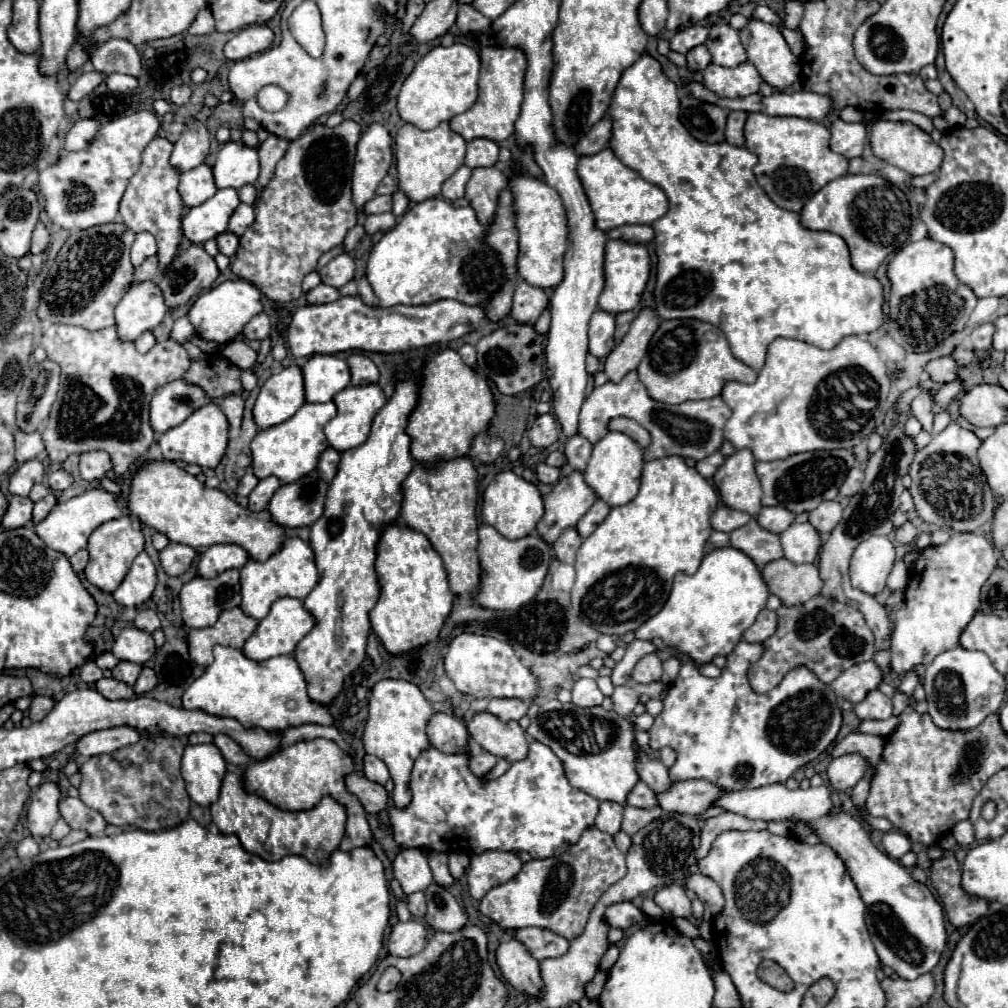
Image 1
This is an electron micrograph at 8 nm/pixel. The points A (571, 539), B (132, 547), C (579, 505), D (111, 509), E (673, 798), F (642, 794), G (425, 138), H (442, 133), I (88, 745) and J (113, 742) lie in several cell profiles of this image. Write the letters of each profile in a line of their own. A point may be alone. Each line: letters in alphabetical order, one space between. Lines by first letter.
A
B
C
D
E
F
G H
I J

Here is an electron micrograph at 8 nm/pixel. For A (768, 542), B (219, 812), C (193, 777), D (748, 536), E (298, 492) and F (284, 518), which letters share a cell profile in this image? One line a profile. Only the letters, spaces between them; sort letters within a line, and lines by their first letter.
A D
B
C
E F

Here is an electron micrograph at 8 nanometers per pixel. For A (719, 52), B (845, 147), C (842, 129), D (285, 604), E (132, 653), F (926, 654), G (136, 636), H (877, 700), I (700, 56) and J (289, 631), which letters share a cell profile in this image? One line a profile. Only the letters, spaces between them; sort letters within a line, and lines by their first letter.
A
B C
D J
E G
F
H
I

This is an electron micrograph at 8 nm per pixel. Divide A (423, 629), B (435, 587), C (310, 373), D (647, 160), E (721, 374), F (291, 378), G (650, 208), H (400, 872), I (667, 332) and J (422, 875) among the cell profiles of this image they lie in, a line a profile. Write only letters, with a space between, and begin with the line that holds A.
A B
C
D
E I
F
G
H J

